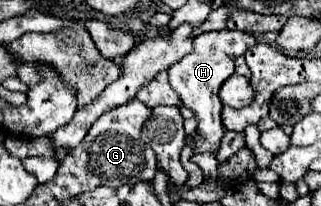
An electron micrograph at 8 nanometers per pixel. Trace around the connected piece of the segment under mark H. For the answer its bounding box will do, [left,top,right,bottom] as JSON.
[170,30,256,154]

